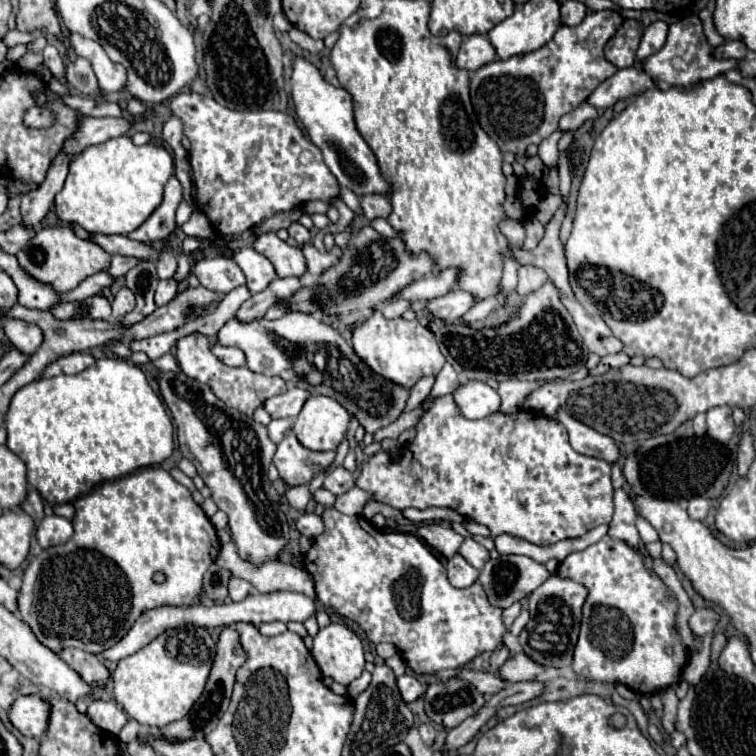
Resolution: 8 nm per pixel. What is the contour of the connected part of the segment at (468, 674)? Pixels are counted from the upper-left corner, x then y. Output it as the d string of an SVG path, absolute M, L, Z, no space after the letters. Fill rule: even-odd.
M463 669L459 675L463 679L469 679L481 693L489 693L489 695L495 695L497 691L501 691L507 685L507 681L501 679L499 675L491 675L491 673L483 673L483 671Z

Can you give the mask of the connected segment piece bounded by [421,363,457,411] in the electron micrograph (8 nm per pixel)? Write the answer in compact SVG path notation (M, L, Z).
M445 363L443 369L437 373L437 377L435 377L435 385L433 385L433 389L431 389L431 395L423 401L421 409L427 411L427 409L431 407L431 403L433 403L437 397L453 393L453 387L457 387L457 373L453 371L453 367L451 367L449 363Z

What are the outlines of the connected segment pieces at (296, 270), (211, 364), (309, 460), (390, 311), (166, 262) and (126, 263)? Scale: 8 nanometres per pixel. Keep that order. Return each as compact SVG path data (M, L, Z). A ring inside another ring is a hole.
M275 233L259 235L253 243L253 249L273 263L279 277L301 277L307 271L303 251L299 247L287 245Z
M191 333L191 335L185 335L181 339L177 339L177 363L181 367L181 371L201 383L207 383L213 393L229 407L241 411L243 415L253 415L253 411L257 407L261 407L269 397L273 395L279 395L279 393L285 393L287 391L287 385L283 379L277 379L277 377L267 377L267 375L259 375L259 373L253 373L249 371L247 366L245 367L227 367L223 365L209 349L209 337L201 335L201 333Z
M289 433L277 445L273 463L279 471L279 477L289 487L295 487L295 485L309 483L317 473L321 473L325 467L329 467L333 463L333 459L335 459L333 451L323 451L323 453L309 451L309 449L301 447L301 443L297 441L297 437L293 433Z
M395 299L395 301L389 301L381 307L381 313L387 317L387 319L395 319L395 317L401 317L405 311L409 309L409 303L405 299Z
M163 249L161 259L157 261L157 275L159 279L171 279L177 271L177 259L171 253L171 249Z
M111 255L109 267L105 269L113 279L123 277L131 267L135 267L139 263L139 259L129 259L129 257L121 257L121 255Z

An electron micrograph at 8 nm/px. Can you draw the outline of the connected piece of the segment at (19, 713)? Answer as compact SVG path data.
M21 695L11 711L11 723L27 737L43 737L49 727L51 705L41 695Z

